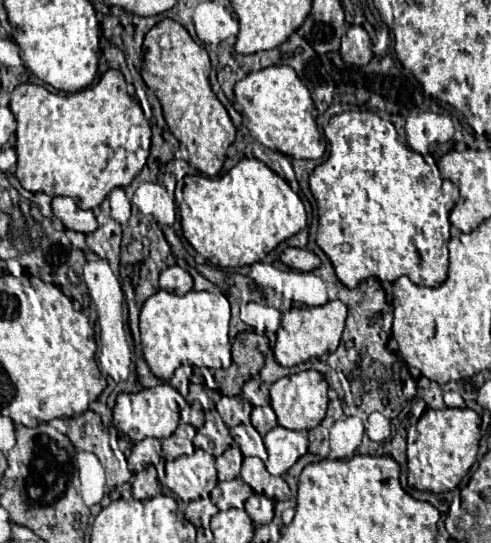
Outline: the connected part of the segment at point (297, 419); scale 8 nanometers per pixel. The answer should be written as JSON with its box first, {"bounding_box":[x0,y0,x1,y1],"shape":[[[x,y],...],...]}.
{"bounding_box":[271,371,327,431],"shape":[[[301,371],[289,377],[281,377],[279,381],[275,381],[271,385],[271,407],[277,415],[277,421],[281,427],[285,429],[293,429],[293,431],[305,431],[305,429],[313,429],[317,427],[327,411],[327,381],[323,379],[323,375],[319,371]]]}

